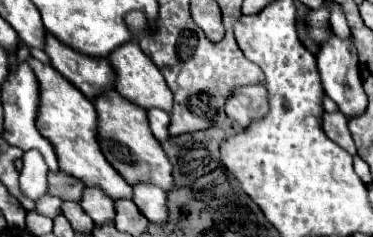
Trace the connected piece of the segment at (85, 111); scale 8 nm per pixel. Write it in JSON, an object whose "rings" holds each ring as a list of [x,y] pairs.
{"rings":[[[32,58],[30,66],[40,80],[40,110],[38,110],[38,128],[58,148],[58,164],[62,172],[82,180],[86,186],[100,188],[110,200],[132,200],[132,186],[110,166],[102,148],[98,144],[98,114],[92,100],[86,100],[74,84],[70,84],[60,72],[52,66],[42,64]]]}

